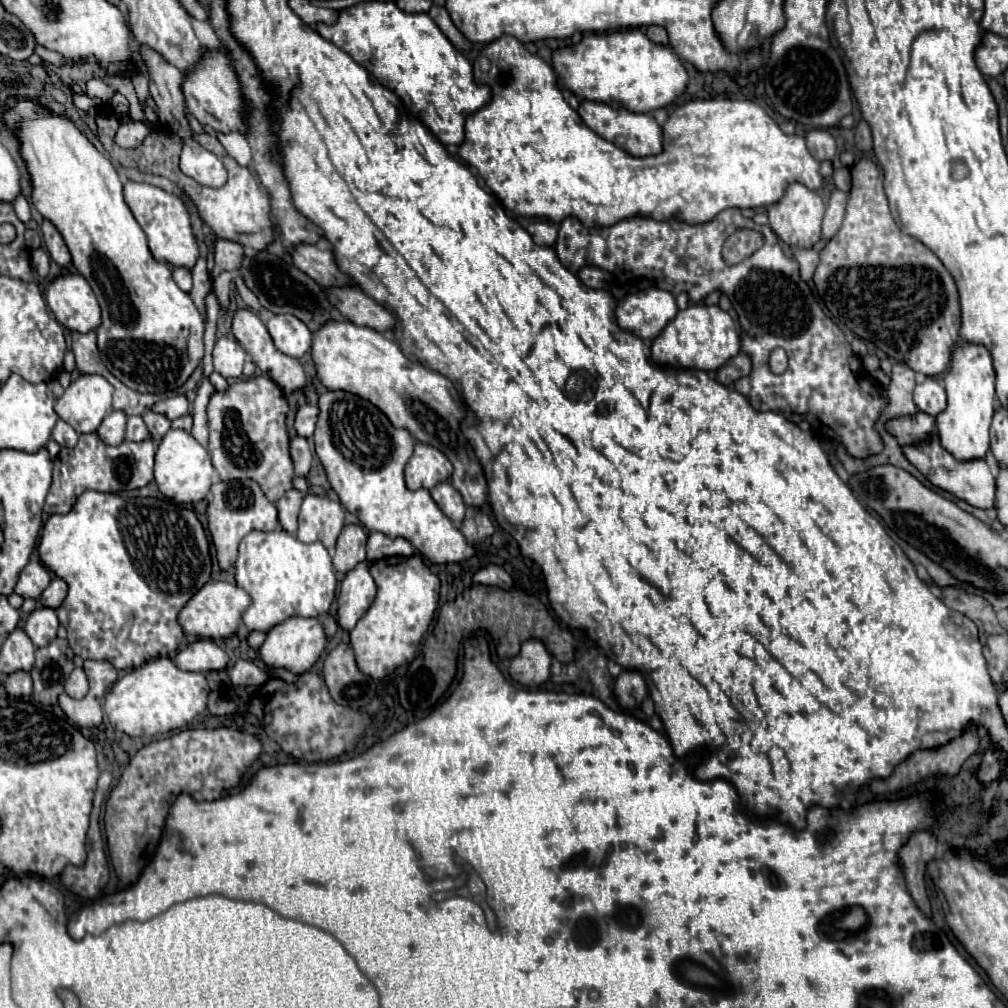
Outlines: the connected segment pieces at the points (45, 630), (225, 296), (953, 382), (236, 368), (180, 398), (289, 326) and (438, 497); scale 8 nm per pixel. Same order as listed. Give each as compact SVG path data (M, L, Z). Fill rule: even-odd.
M37 607L25 623L25 631L37 647L49 645L55 639L57 629L59 629L59 617L57 611L51 607Z
M223 271L219 277L213 279L213 293L215 293L217 301L219 301L221 311L229 309L229 303L231 303L229 285L231 285L231 281L233 281L233 273L229 273L229 271Z
M959 343L943 383L947 391L947 409L935 417L941 445L957 461L985 459L989 451L989 427L995 413L995 371L989 351L983 345Z
M219 337L213 349L213 365L215 371L221 373L225 379L237 379L243 373L247 353L237 343L235 337Z
M177 395L177 397L171 397L171 399L165 399L165 401L159 401L153 405L153 411L155 413L161 413L165 415L167 419L177 419L181 415L187 415L189 411L189 401L185 395Z
M275 315L267 321L275 347L291 357L303 357L311 349L313 333L295 315Z
M439 483L437 487L431 489L431 497L433 501L439 505L439 509L453 521L453 523L461 523L465 517L465 503L461 499L461 493L451 485L451 483Z

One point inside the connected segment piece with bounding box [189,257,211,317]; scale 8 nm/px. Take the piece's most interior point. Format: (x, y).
(201, 283)

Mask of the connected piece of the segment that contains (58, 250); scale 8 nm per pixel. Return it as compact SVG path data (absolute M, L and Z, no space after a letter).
M43 221L41 225L43 229L43 239L45 239L45 245L47 245L47 251L49 251L49 257L57 263L57 265L69 265L71 263L71 253L61 237L61 233L57 231L57 227L51 223L51 221Z

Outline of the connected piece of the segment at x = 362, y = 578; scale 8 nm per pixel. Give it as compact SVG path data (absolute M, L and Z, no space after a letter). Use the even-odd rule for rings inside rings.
M369 561L361 563L349 571L349 575L341 583L341 591L337 597L337 623L341 629L351 631L357 621L365 615L369 605L373 603L377 587L373 577L369 575Z

